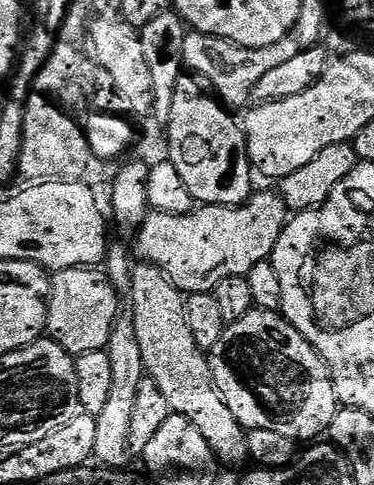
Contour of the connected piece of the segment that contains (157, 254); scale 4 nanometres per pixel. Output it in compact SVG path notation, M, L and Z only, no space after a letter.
M255 192L245 205L202 205L184 215L151 211L137 230L136 253L143 262L166 272L170 282L183 294L209 293L220 279L245 277L256 263L267 260L287 220L286 204L277 192Z

